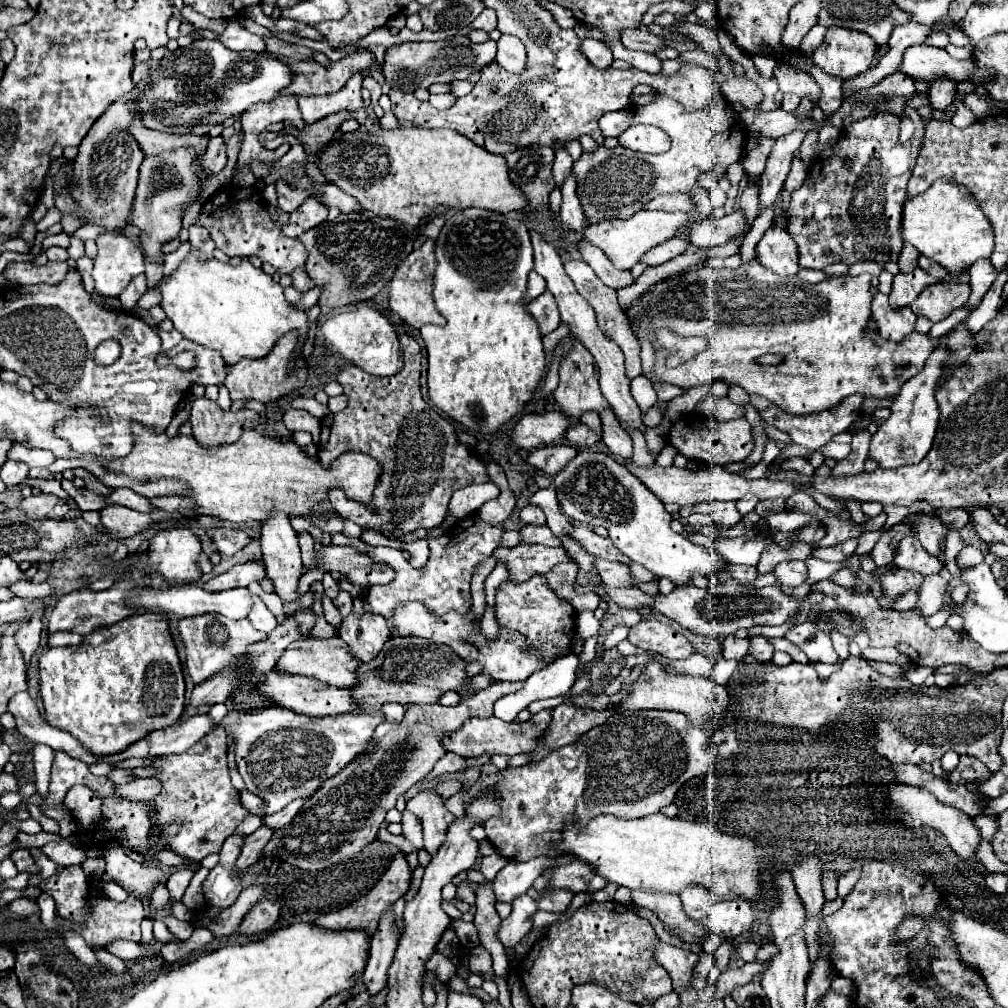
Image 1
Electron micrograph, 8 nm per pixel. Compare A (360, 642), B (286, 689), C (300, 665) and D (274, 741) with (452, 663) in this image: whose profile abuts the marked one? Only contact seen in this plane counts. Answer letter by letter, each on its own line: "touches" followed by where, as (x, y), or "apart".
A: touches (379, 651)
B: touches (355, 700)
C: touches (358, 675)
D: touches (366, 712)

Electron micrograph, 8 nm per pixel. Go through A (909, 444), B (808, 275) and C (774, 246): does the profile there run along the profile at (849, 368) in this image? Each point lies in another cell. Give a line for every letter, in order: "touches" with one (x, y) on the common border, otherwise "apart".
A: touches (918, 372)
B: touches (810, 282)
C: touches (772, 270)

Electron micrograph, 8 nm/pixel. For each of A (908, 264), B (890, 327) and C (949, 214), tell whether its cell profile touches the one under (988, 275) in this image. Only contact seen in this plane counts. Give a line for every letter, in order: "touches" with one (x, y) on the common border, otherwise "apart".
A: apart
B: apart
C: touches (976, 260)

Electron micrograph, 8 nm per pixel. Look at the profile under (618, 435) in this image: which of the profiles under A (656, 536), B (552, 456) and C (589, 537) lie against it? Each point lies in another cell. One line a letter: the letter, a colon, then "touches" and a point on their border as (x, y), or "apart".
A: touches (616, 457)
B: apart
C: apart

